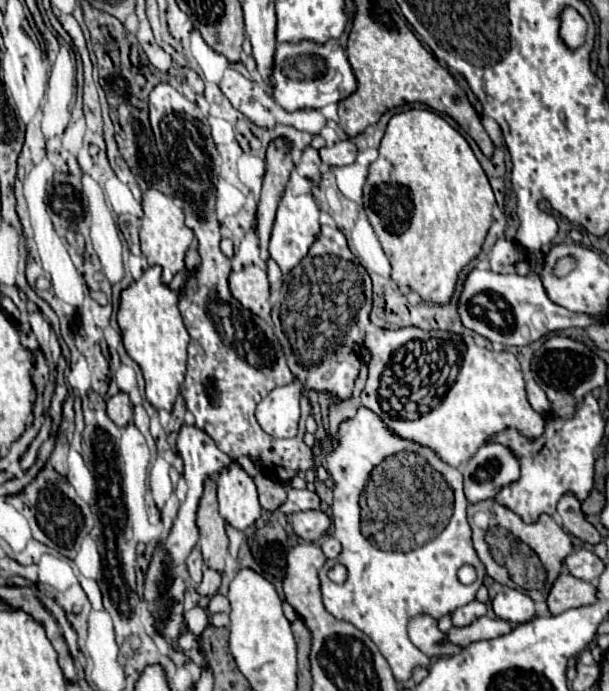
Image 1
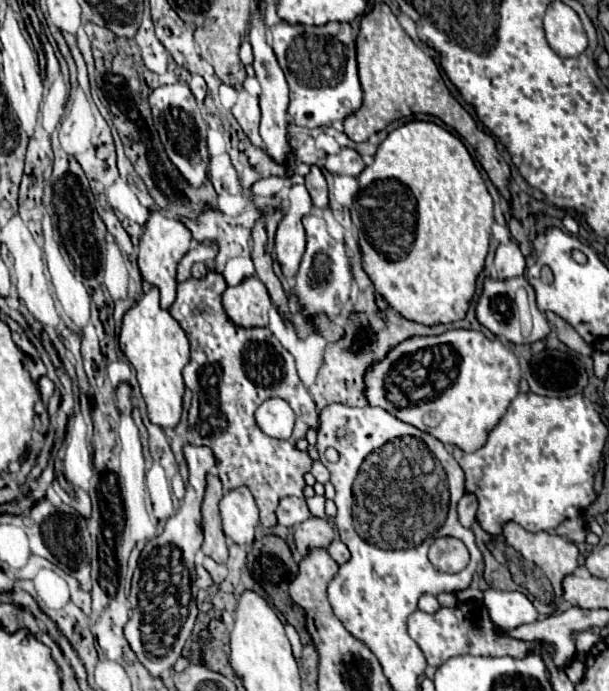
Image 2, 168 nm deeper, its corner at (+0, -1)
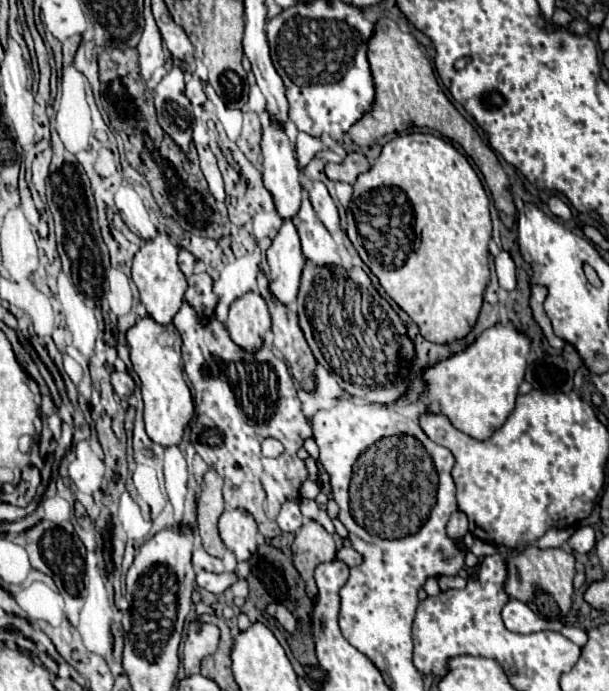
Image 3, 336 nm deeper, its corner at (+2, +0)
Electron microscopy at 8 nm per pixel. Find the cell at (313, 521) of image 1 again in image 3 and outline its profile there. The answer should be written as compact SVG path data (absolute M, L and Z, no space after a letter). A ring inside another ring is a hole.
M307 520L301 530L295 532L293 540L293 564L299 570L305 592L311 600L317 596L317 586L313 580L313 572L323 562L333 562L337 558L337 548L333 536L315 520Z

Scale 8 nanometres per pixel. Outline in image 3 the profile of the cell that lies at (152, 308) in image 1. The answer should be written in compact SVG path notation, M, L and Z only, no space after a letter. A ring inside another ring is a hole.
M145 316L127 332L131 348L133 370L141 380L141 394L145 402L145 430L147 436L159 446L179 446L185 426L193 418L193 398L183 380L181 368L181 336L175 326L157 326L153 318Z

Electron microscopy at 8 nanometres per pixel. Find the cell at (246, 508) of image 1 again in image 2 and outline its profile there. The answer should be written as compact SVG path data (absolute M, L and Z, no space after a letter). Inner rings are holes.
M245 485L227 491L219 503L219 511L223 519L223 531L231 541L239 545L253 541L255 527L259 525L259 509Z

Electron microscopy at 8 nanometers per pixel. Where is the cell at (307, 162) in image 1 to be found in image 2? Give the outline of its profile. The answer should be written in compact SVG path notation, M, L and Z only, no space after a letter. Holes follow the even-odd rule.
M311 165L309 175L305 175L305 187L317 207L327 207L327 181L317 165Z

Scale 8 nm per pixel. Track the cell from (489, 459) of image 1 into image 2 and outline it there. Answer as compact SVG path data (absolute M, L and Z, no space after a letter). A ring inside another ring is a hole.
M465 493L461 497L461 501L459 501L457 511L459 511L461 523L465 527L469 527L473 523L473 519L475 519L475 511L477 511L477 497L475 497L475 493Z

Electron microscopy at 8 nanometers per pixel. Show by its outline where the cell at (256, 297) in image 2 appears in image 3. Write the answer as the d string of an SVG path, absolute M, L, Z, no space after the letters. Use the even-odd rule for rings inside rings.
M249 292L231 304L227 332L237 346L241 346L247 352L257 352L263 346L265 334L269 330L271 330L269 310L259 294Z

